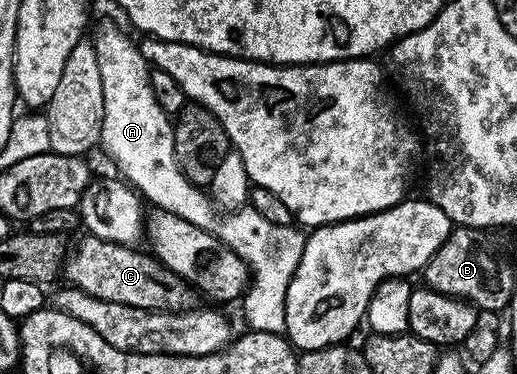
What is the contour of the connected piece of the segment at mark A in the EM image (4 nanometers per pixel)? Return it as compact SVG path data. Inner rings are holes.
M100 20L97 24L95 21L94 32L95 28L94 43L98 54L98 70L102 73L104 99L104 121L100 135L102 148L108 151L109 158L120 167L119 175L135 188L149 205L166 210L170 214L178 214L178 218L186 218L186 222L198 226L202 231L211 232L221 242L228 244L230 250L238 254L238 258L242 258L250 273L250 283L242 297L247 327L253 332L283 333L286 290L290 286L294 270L298 270L298 262L302 258L306 239L305 233L296 226L269 222L251 206L220 211L217 205L213 204L211 195L201 185L189 182L186 174L182 174L174 154L173 121L162 110L162 106L158 106L158 98L154 98L154 90L148 77L150 65L148 59L141 54L139 43L135 39L132 41L112 20Z

